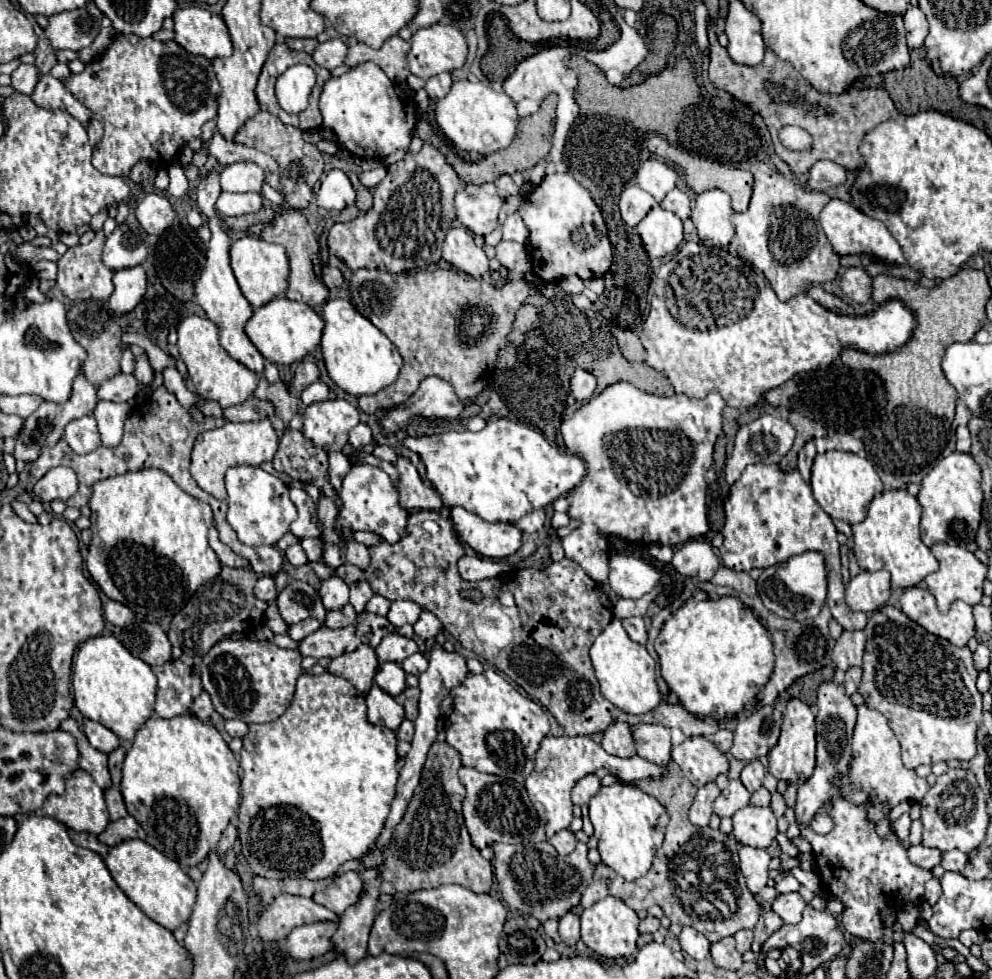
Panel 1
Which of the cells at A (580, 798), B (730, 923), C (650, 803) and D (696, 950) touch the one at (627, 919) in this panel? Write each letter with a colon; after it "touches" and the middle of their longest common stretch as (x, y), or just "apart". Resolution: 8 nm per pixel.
A: apart
B: touches (614, 897)
C: apart
D: apart

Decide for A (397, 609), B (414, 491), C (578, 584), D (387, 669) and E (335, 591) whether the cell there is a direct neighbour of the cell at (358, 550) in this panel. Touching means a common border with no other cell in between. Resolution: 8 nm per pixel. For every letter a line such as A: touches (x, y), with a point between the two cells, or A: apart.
A: apart
B: apart
C: touches (369, 558)
D: apart
E: apart

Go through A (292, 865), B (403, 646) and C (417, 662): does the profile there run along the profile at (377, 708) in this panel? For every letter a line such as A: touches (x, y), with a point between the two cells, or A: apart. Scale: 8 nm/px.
A: touches (372, 722)
B: apart
C: apart

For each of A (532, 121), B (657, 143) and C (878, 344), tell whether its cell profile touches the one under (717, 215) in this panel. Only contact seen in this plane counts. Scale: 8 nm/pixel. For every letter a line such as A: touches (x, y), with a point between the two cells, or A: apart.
A: apart
B: touches (721, 190)
C: touches (704, 244)

